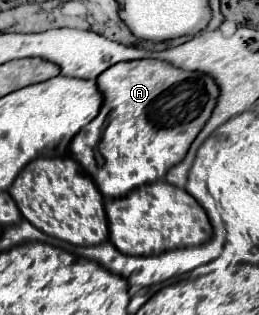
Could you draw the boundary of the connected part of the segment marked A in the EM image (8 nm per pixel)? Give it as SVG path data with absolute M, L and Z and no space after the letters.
M133 60L115 64L97 76L97 88L103 94L101 112L75 134L69 144L69 152L71 158L79 162L95 180L105 198L119 198L137 186L157 182L169 168L179 164L199 130L209 120L219 96L219 88L211 76L179 70L161 60Z

